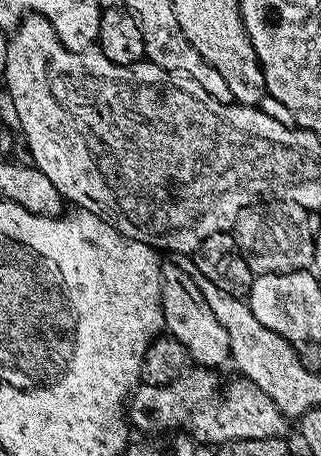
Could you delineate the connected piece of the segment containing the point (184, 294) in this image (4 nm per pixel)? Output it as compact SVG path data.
M174 262L160 265L160 305L164 311L164 328L167 335L174 337L182 346L186 346L189 357L199 367L219 369L219 364L228 364L230 350L230 334L222 322L218 322L216 312L210 310L202 290L198 290L196 276L192 272L182 271Z

